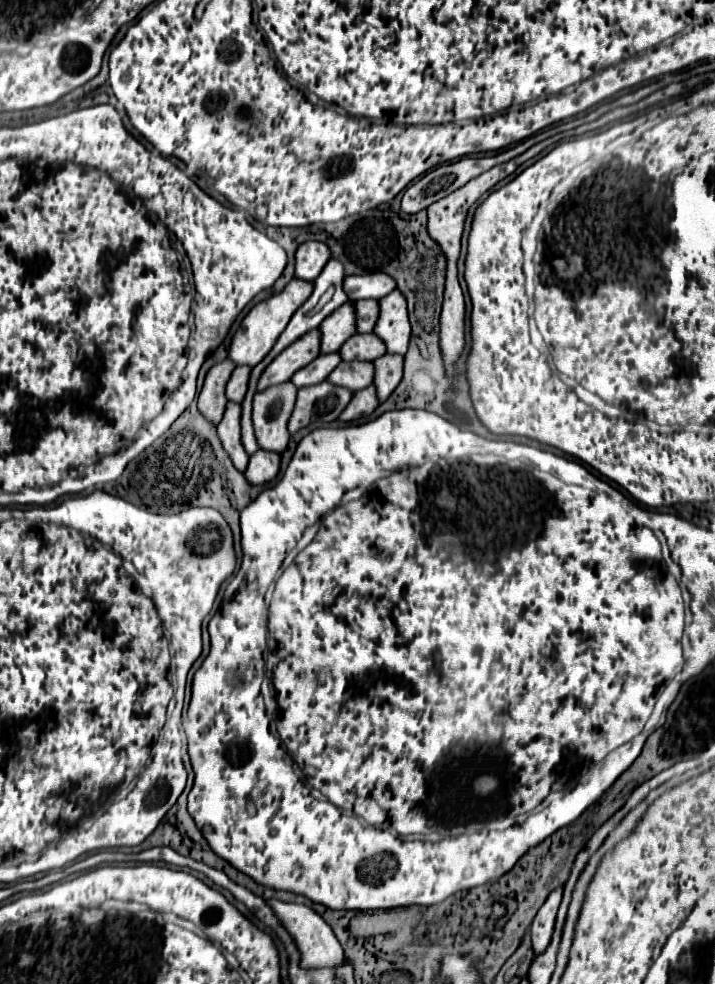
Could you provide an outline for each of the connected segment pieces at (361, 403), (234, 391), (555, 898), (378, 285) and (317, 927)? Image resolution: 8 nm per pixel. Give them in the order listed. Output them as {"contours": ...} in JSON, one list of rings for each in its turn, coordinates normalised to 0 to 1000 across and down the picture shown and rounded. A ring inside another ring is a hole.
{"contours":[[[[519,390],[494,402],[494,407],[488,409],[488,415],[483,415],[483,419],[477,421],[477,427],[491,429],[505,423],[516,423],[527,413],[530,413],[527,398],[524,398],[524,392]]],[[[331,372],[323,380],[323,386],[317,390],[317,404],[323,409],[340,409],[343,398],[345,398],[345,388],[348,388],[351,372]]],[[[787,902],[773,904],[743,939],[743,953],[745,953],[748,970],[757,970],[768,961],[768,955],[773,949],[773,939],[776,939],[776,929],[779,929],[779,923],[785,917],[785,909],[787,909]]],[[[522,276],[522,278],[505,278],[505,280],[485,280],[480,287],[483,299],[499,307],[508,303],[524,303],[533,305],[544,297],[555,293],[552,285],[536,276]]],[[[379,915],[379,923],[387,927],[390,935],[399,939],[404,949],[413,951],[413,957],[421,965],[421,982],[424,984],[452,984],[452,982],[474,982],[480,976],[480,963],[474,955],[469,953],[463,941],[435,923],[421,921],[421,919],[401,919],[393,915]]]]}

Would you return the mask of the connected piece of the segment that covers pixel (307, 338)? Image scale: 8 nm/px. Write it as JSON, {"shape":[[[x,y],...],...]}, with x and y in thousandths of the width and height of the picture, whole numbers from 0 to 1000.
{"shape":[[[435,335],[427,341],[421,341],[415,348],[410,348],[404,354],[399,354],[368,378],[359,396],[371,396],[382,390],[393,390],[399,386],[407,386],[407,382],[438,368],[446,362],[449,356],[449,337]]]}

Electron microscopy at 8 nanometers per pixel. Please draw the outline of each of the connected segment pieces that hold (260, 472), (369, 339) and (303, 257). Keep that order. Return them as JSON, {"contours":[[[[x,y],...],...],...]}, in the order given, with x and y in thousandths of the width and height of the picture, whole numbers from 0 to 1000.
{"contours":[[[[359,457],[348,467],[343,484],[345,484],[345,488],[351,492],[359,492],[359,494],[371,492],[371,490],[376,490],[376,488],[382,488],[387,484],[390,472],[393,472],[393,461]]],[[[497,339],[477,352],[480,366],[527,366],[541,358],[538,348],[519,339]]],[[[424,246],[413,258],[413,264],[415,264],[413,280],[421,285],[432,285],[432,287],[441,285],[449,278],[452,270],[460,266],[460,262],[463,262],[463,256],[457,248]]]]}

